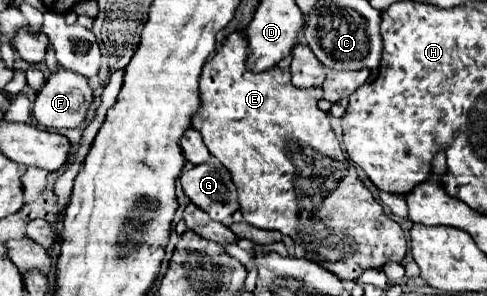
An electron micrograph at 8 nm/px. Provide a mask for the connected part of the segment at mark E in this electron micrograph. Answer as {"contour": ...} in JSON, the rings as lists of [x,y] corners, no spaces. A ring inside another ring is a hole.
{"contour":[[[232,31],[216,55],[204,65],[200,75],[200,109],[192,117],[192,127],[202,133],[208,151],[230,171],[238,189],[240,211],[244,221],[258,229],[276,229],[294,239],[296,257],[316,261],[340,279],[356,279],[364,269],[380,269],[388,261],[402,261],[406,255],[406,237],[402,227],[392,221],[382,205],[360,181],[356,167],[346,159],[332,127],[328,113],[318,109],[322,89],[294,87],[290,69],[270,67],[262,73],[246,69],[248,39],[242,31]],[[322,237],[352,237],[352,249],[340,261],[322,261]]]}

